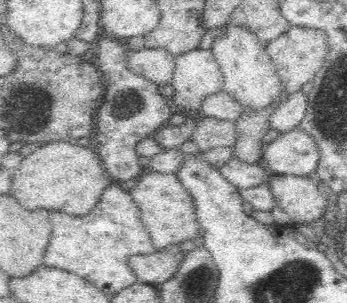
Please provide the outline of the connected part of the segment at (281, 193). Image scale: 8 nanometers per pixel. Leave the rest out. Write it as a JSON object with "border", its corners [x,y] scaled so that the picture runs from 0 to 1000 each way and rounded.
{"border":[[[784,578],[772,604],[798,680],[844,719],[853,743],[893,739],[937,716],[942,644],[890,584]]]}

